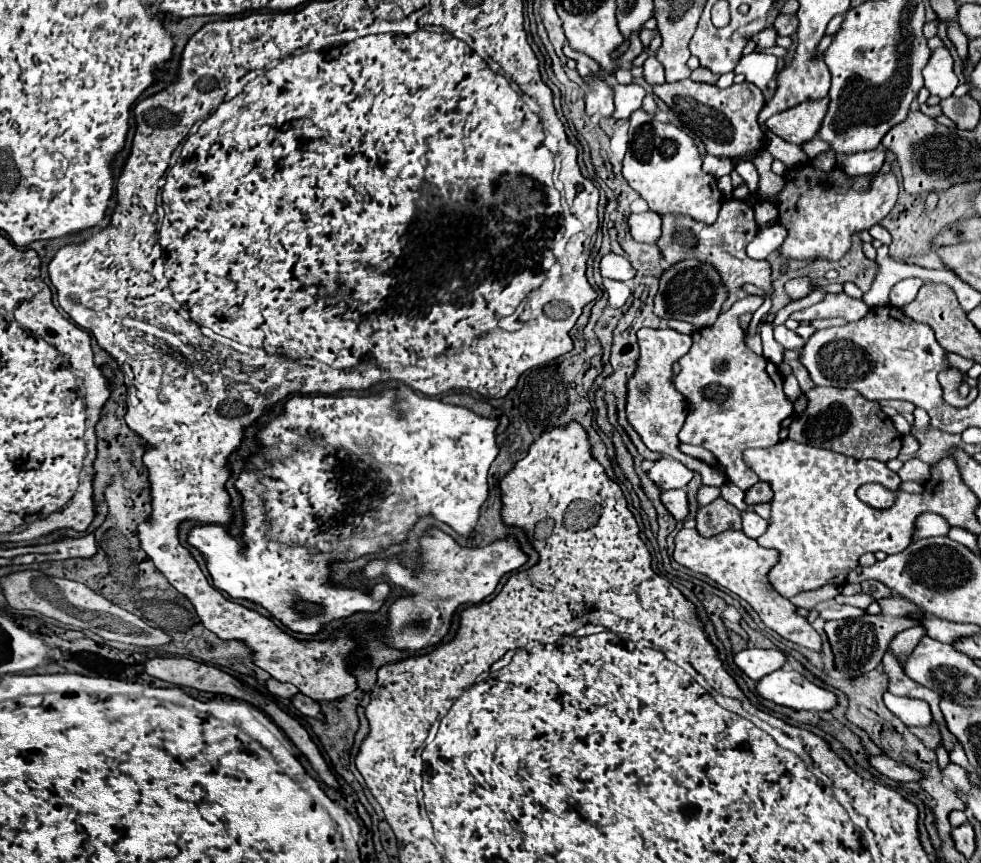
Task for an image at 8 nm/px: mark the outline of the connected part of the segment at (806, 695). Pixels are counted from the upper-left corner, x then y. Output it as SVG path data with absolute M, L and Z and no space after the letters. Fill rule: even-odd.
M782 667L756 683L756 693L776 705L790 709L830 711L836 705L834 693L810 683L794 669Z

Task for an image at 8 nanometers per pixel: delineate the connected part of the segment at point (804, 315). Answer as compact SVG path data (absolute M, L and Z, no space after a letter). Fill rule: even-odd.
M828 293L822 303L796 311L790 315L790 319L814 321L814 319L824 319L824 317L842 317L846 321L858 321L866 317L866 313L868 313L868 305L862 299L852 299L846 293L838 293L838 295Z

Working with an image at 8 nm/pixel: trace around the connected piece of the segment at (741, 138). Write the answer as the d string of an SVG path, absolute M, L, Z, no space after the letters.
M684 79L684 81L676 81L676 83L656 85L654 93L678 115L682 125L686 125L690 131L694 131L702 139L702 143L706 145L706 151L710 155L736 159L736 157L748 155L752 151L760 151L766 145L766 137L764 137L764 133L762 133L762 129L758 125L758 113L764 107L764 95L754 83L744 81L744 83L732 85L728 89L718 89L714 85L708 85L708 83L696 83L692 79Z

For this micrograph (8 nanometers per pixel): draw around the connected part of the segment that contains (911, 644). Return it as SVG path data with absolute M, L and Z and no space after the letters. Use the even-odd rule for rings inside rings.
M920 625L910 627L910 629L904 629L902 633L898 633L898 635L892 639L890 649L894 651L894 655L896 655L898 661L900 661L902 657L906 657L906 655L916 647L916 643L918 643L922 637L924 637L924 629L922 629Z

